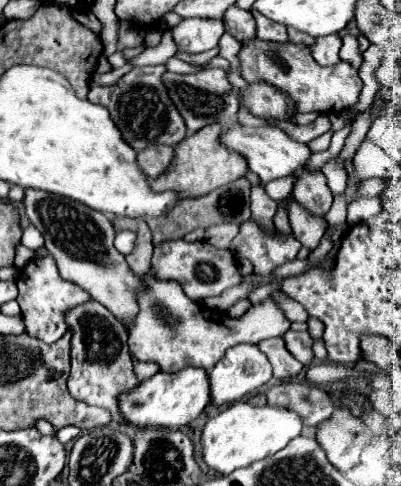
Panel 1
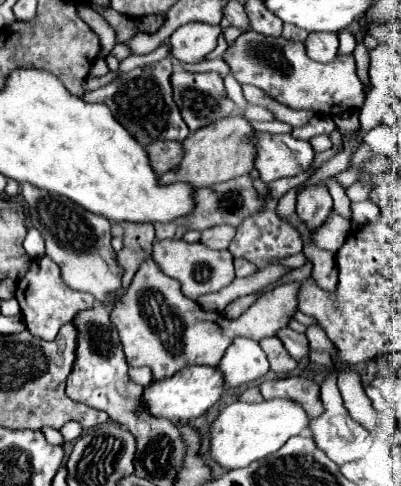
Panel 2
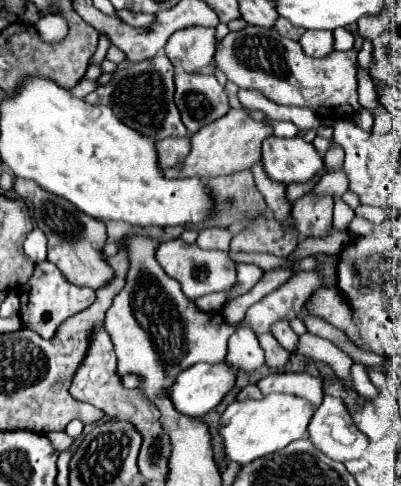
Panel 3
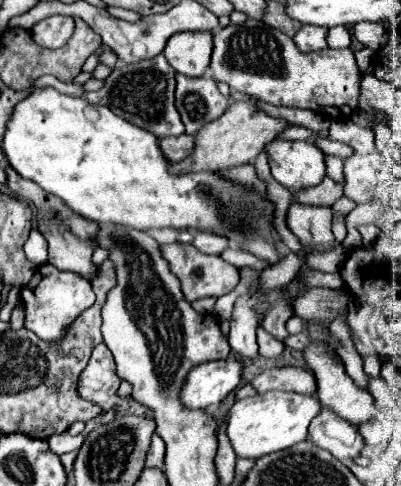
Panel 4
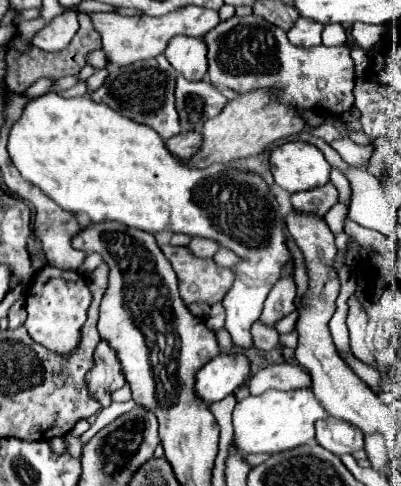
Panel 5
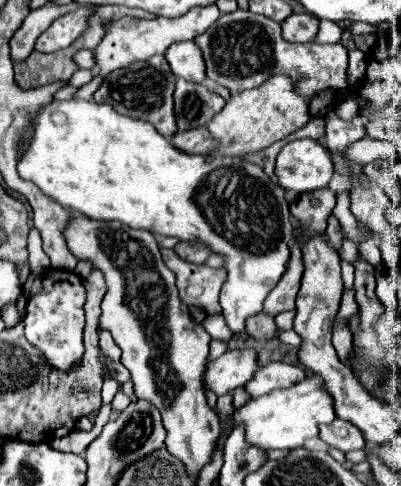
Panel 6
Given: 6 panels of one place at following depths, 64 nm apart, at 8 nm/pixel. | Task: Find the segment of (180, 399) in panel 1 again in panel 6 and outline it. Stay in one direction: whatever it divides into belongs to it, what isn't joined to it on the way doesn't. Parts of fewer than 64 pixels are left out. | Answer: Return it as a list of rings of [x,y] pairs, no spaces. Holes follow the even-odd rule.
[[[254,348],[226,350],[220,358],[208,364],[204,384],[214,390],[216,396],[228,394],[238,386],[244,386],[258,368],[258,354]]]

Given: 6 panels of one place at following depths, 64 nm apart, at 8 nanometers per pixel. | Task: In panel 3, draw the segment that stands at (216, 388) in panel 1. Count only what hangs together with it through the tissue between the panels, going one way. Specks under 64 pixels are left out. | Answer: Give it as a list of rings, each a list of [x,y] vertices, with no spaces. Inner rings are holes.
[[[240,322],[230,338],[226,362],[234,370],[246,370],[246,372],[252,372],[264,364],[264,352],[256,340],[256,334],[248,328],[246,322]]]

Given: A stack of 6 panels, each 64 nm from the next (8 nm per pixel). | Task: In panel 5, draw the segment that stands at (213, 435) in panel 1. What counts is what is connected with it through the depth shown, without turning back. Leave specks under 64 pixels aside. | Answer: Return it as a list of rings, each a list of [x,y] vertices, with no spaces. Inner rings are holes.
[[[312,388],[300,390],[268,390],[260,396],[248,396],[234,408],[234,436],[236,444],[244,454],[258,454],[258,452],[284,452],[292,450],[300,444],[306,444],[314,438],[314,424],[318,420],[328,418],[330,414],[324,406],[316,400]]]

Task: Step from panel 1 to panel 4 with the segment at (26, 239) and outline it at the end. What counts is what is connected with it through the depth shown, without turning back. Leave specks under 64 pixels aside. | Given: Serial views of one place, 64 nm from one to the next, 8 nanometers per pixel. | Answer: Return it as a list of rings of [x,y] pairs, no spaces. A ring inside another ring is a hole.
[[[36,228],[28,236],[28,240],[24,244],[24,252],[26,252],[28,260],[34,262],[36,266],[46,264],[46,240],[40,232],[36,232]]]

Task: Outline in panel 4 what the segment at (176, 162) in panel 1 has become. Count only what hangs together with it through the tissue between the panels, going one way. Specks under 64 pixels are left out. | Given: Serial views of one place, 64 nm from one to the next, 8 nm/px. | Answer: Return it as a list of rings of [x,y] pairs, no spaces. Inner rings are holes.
[[[242,100],[242,102],[232,102],[226,112],[206,124],[198,134],[196,134],[196,150],[182,162],[174,164],[170,170],[176,174],[186,174],[186,172],[222,172],[232,166],[248,164],[254,162],[256,156],[264,150],[264,146],[272,140],[276,140],[288,126],[284,118],[274,118],[266,114],[264,110],[256,108],[256,100]]]

